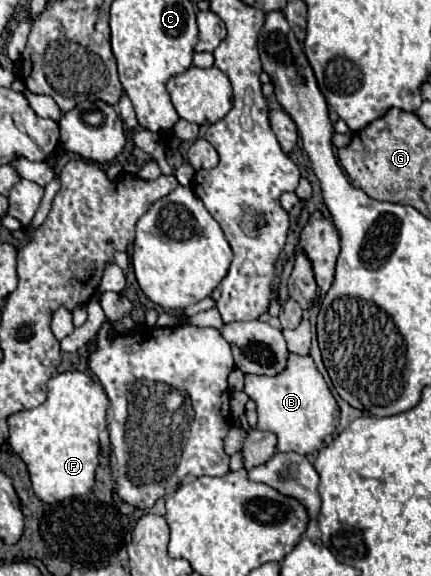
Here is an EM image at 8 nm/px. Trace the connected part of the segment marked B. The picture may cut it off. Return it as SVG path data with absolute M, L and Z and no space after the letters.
M288 353L286 367L274 377L246 375L244 391L256 403L256 427L278 437L278 451L296 451L308 455L316 451L338 425L338 403L310 355Z

